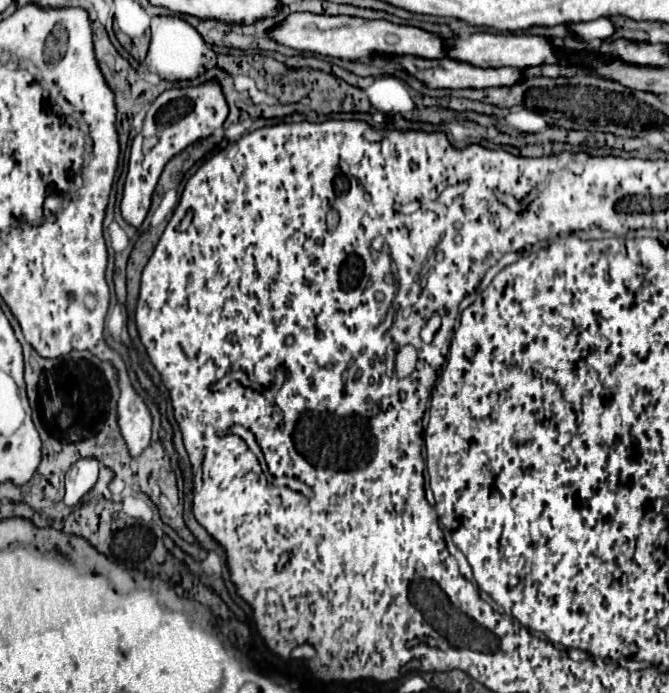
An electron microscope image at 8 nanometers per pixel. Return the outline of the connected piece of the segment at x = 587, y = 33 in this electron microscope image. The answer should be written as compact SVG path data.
M607 18L591 20L587 24L573 24L571 28L583 40L605 40L613 34L613 24Z

